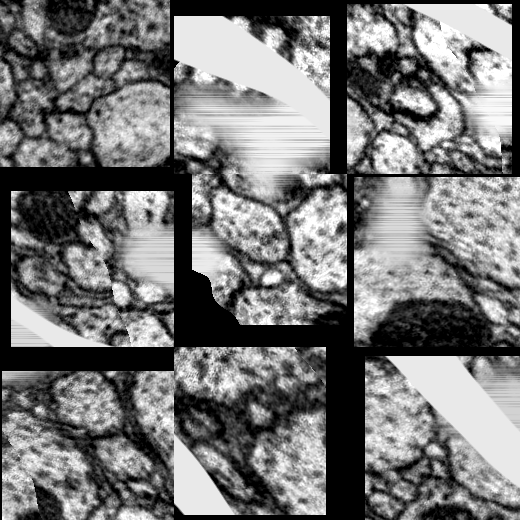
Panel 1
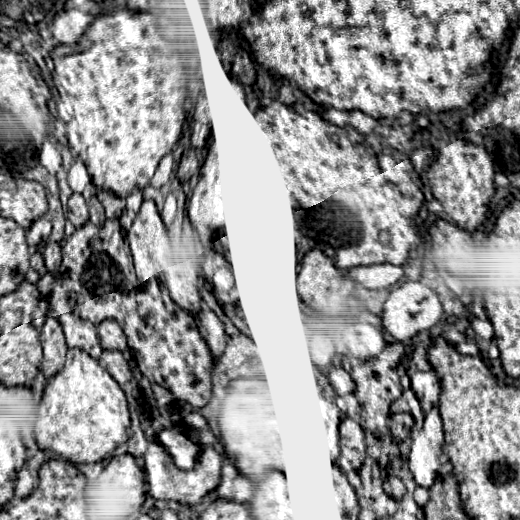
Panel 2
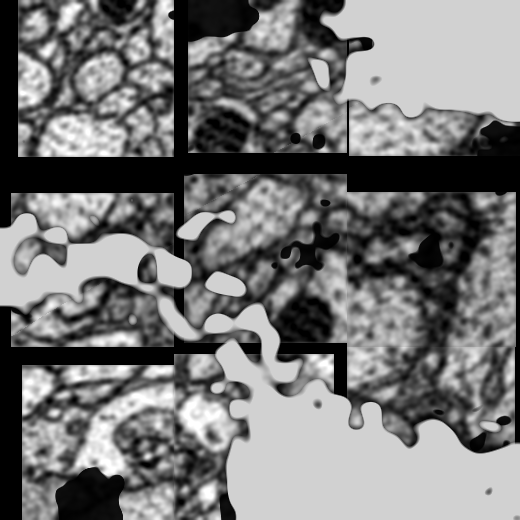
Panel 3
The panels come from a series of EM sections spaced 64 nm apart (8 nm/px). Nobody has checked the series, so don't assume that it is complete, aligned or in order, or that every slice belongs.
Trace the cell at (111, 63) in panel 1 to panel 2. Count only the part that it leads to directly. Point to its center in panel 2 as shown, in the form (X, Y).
(110, 335)

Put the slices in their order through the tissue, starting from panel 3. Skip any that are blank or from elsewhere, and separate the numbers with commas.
3, 1, 2

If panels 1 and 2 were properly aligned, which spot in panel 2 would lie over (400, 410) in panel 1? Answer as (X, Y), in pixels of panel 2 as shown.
(146, 149)

